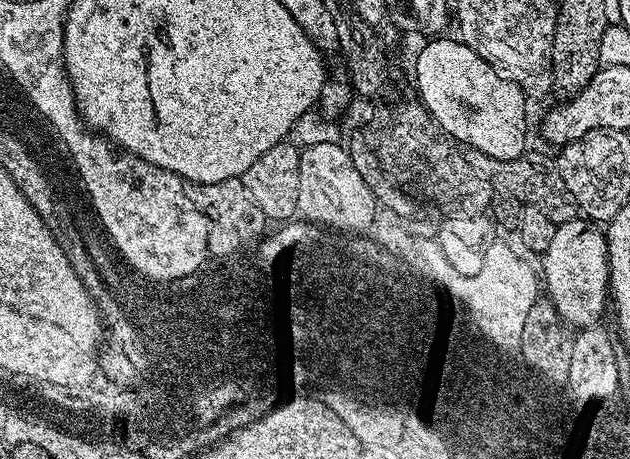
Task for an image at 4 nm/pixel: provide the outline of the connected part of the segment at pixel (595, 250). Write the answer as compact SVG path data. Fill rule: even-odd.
M576 218L556 227L553 234L553 242L541 254L543 260L543 272L545 277L545 292L552 304L555 305L555 313L563 321L564 325L572 329L590 328L606 307L609 296L607 283L607 237L602 227L596 226L586 218Z

